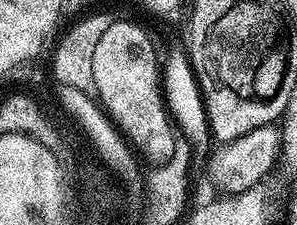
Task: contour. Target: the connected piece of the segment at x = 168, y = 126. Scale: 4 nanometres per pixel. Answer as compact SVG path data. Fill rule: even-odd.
M126 19L111 21L92 56L92 77L96 77L97 102L130 147L150 165L168 161L176 127L163 99L160 55L158 59L149 33Z

